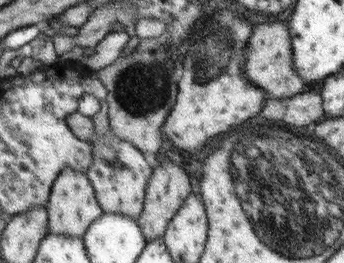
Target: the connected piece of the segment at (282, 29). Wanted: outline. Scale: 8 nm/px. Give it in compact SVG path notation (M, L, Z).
M281 21L259 24L253 29L253 37L249 37L245 46L242 71L253 86L261 88L270 99L289 98L301 93L305 84L294 69L292 37L289 36L286 24L282 24Z

